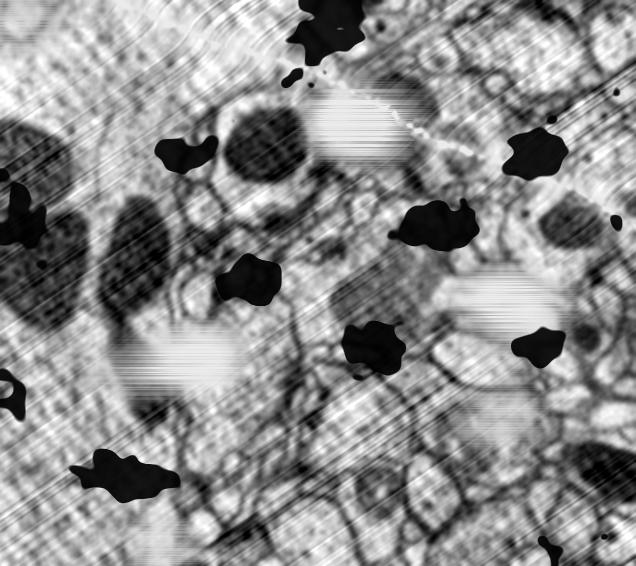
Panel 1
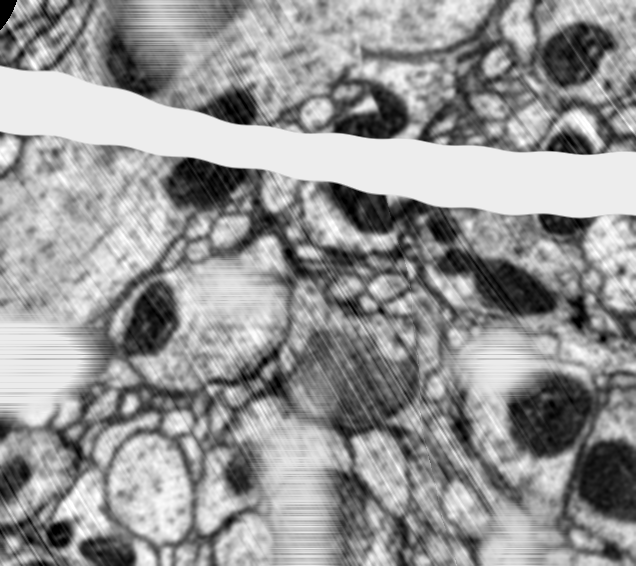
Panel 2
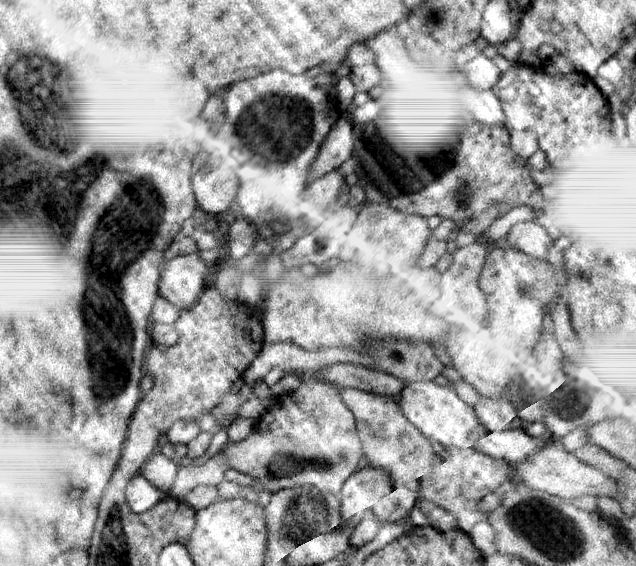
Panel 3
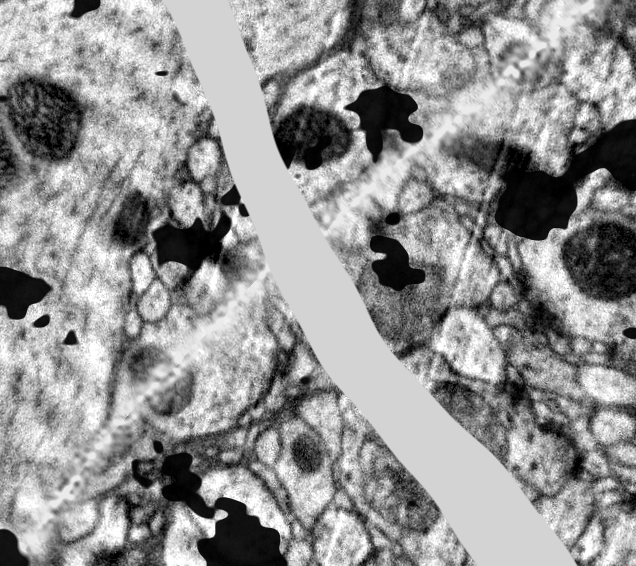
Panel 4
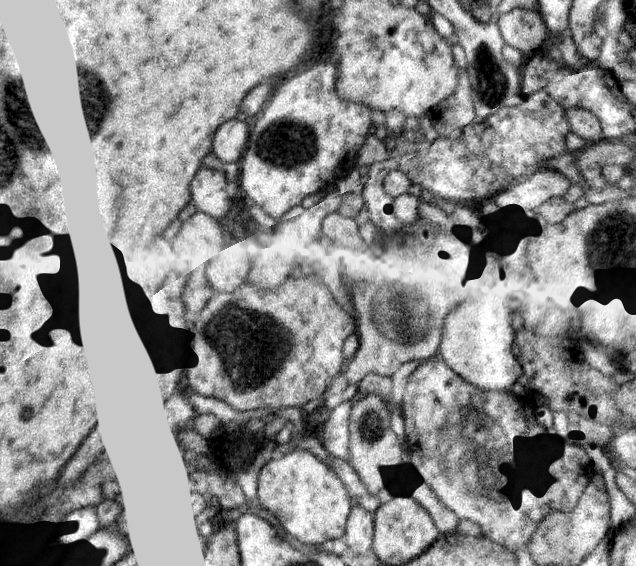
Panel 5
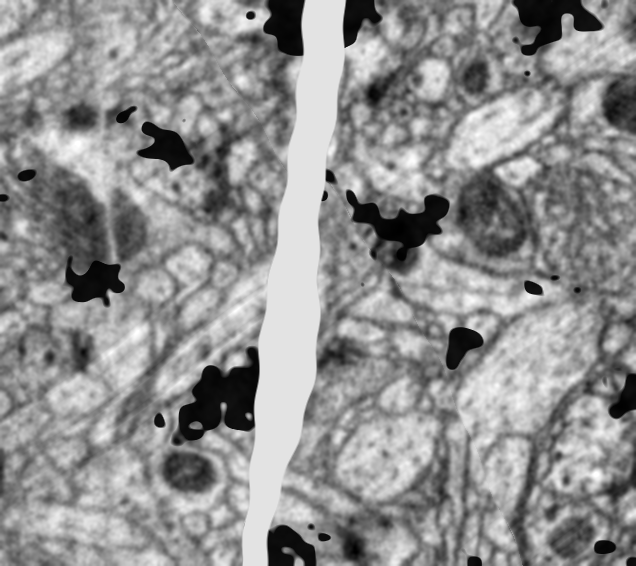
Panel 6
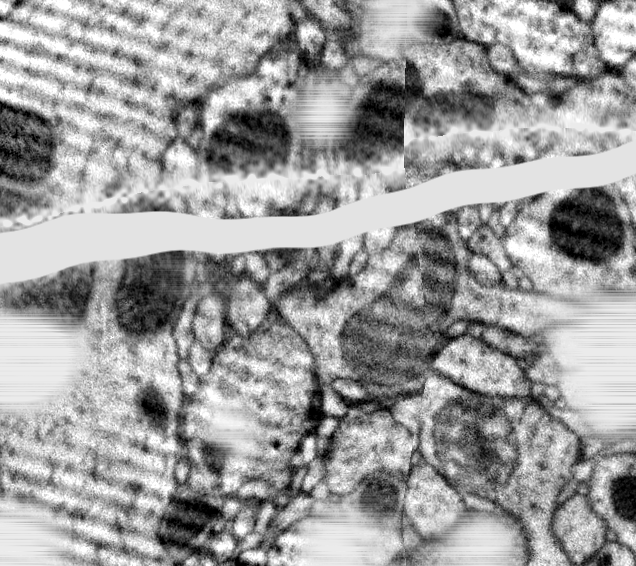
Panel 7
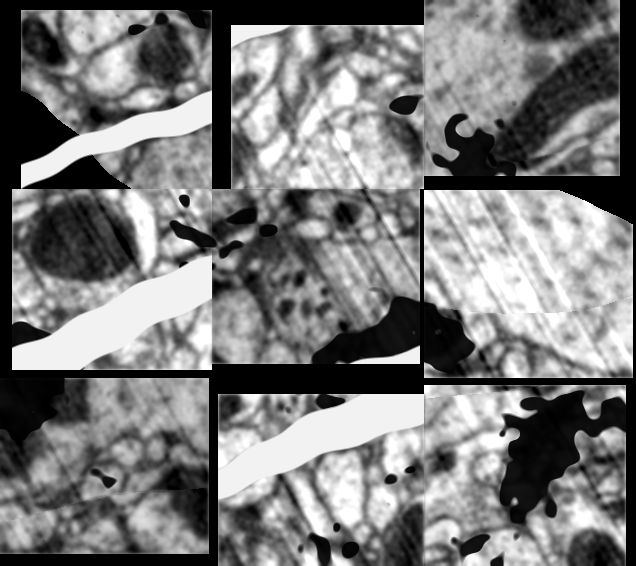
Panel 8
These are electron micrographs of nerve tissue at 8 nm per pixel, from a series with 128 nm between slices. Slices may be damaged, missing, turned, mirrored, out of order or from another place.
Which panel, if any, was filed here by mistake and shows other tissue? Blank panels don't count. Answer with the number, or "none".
6

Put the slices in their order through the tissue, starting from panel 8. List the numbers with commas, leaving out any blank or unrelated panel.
8, 3, 1, 7, 2, 4, 5

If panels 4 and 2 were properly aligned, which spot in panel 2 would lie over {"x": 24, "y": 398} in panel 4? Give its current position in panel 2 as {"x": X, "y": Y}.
{"x": 34, "y": 270}

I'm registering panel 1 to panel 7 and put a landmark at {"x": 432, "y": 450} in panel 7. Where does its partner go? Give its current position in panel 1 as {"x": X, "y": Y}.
{"x": 430, "y": 445}

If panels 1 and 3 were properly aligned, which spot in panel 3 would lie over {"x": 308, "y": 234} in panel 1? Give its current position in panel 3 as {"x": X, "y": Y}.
{"x": 311, "y": 241}

